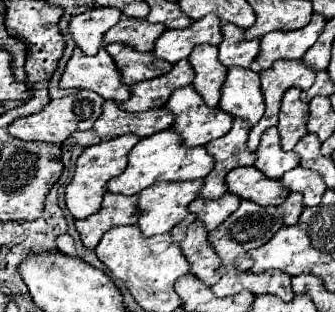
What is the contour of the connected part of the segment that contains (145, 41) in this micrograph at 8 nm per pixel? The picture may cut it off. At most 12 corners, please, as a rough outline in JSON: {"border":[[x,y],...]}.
{"border":[[121,17],[105,45],[123,43],[153,51],[165,25]]}

